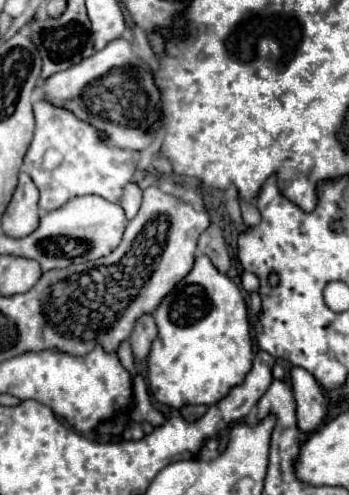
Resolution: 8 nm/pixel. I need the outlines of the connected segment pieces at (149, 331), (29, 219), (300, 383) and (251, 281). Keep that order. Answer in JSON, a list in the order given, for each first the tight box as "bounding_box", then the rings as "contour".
[{"bounding_box":[129,316,157,364],"contour":[[[141,316],[135,324],[135,330],[129,338],[131,342],[131,348],[133,348],[133,356],[135,356],[135,362],[141,364],[147,354],[149,354],[149,348],[151,348],[151,342],[157,338],[157,326],[153,322],[151,316]]]},{"bounding_box":[1,172,39,238],"contour":[[[21,172],[19,184],[7,204],[5,214],[1,216],[1,230],[11,238],[23,238],[31,234],[39,224],[39,190],[33,180]]]},{"bounding_box":[291,368,331,434],"contour":[[[303,368],[291,370],[291,382],[297,404],[297,426],[303,434],[311,434],[325,422],[331,400],[317,380]]]},{"bounding_box":[241,272,259,294],"contour":[[[243,272],[241,284],[243,284],[243,288],[245,288],[249,294],[251,294],[251,292],[259,292],[259,280],[257,280],[257,276],[255,276],[253,272]]]}]

